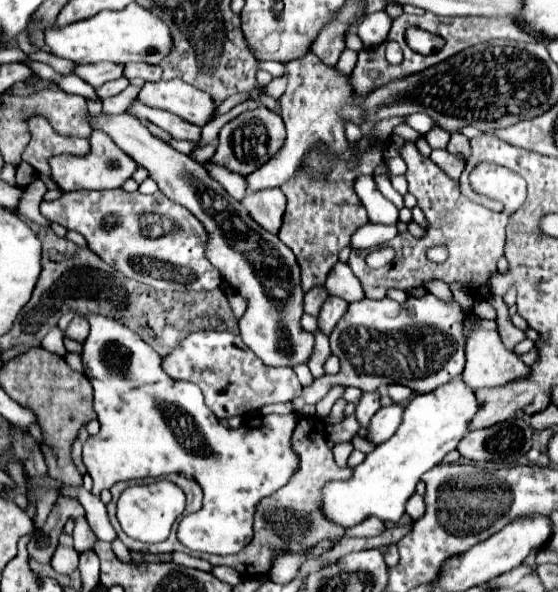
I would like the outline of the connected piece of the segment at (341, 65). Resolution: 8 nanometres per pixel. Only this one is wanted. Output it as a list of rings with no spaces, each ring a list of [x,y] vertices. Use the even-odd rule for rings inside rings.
[[[347,48],[347,50],[343,50],[343,54],[341,54],[341,58],[339,58],[335,68],[339,72],[343,72],[343,76],[349,76],[353,72],[353,68],[355,68],[355,62],[357,62],[357,52]]]

